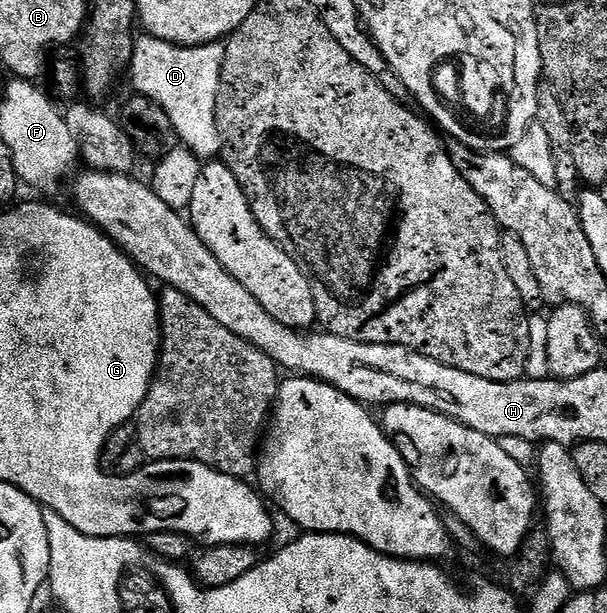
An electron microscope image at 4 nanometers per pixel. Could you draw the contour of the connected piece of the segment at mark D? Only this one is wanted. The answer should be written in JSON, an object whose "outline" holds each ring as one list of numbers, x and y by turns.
{"outline":[[147,33,141,36,136,39,130,64,132,83,136,86,133,87,135,94,150,97,150,101,166,109,166,117,170,117,170,125,174,125,177,140,201,161,215,160,220,155,216,102,224,60,224,43,178,47]]}

